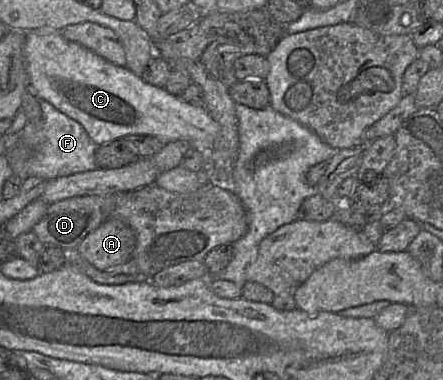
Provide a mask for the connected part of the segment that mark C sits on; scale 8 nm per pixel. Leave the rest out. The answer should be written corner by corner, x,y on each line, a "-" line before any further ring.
25,32
23,55
30,78
28,91
79,122
98,146
129,135
150,135
164,145
172,141
185,141
205,155
214,148
220,126
205,106
191,105
165,88
148,84
126,66
117,66
107,61
92,50
67,40
60,32

